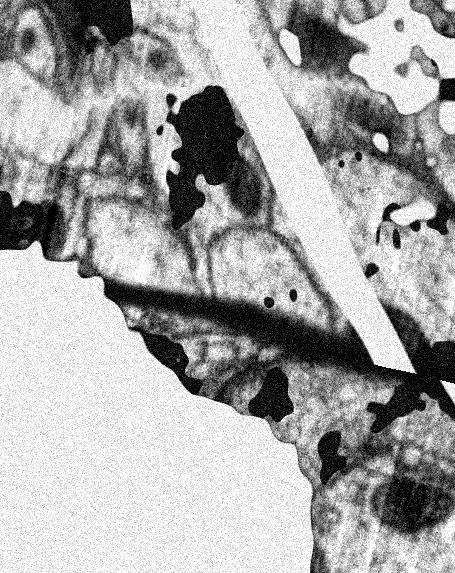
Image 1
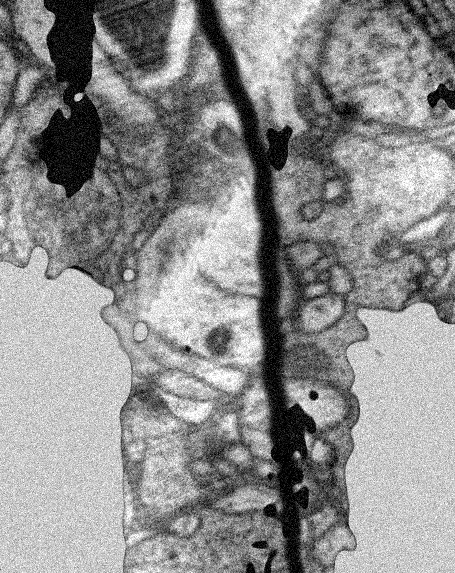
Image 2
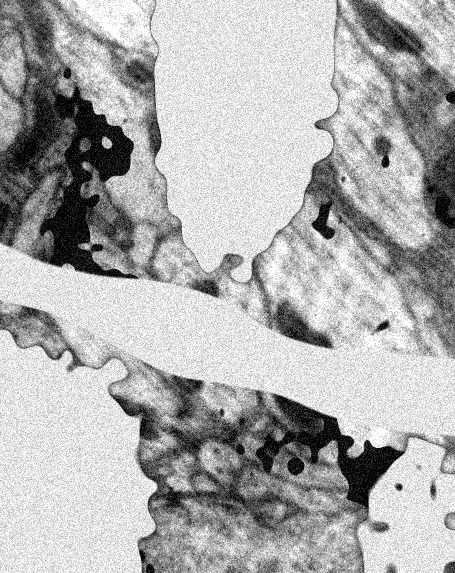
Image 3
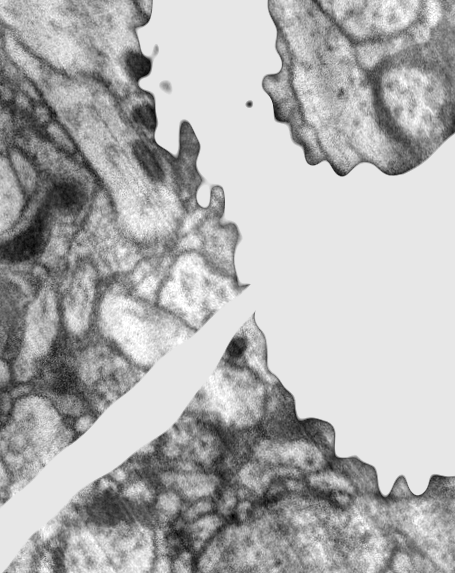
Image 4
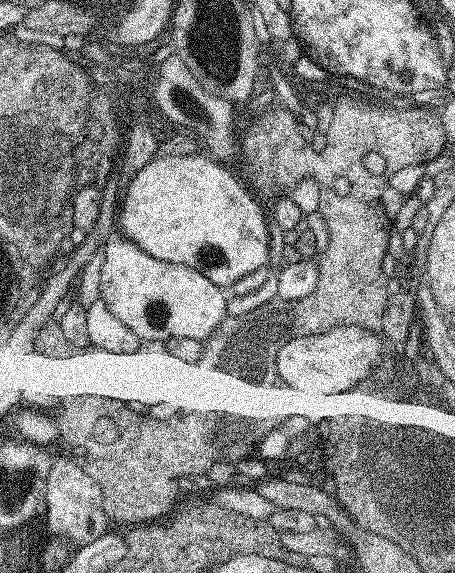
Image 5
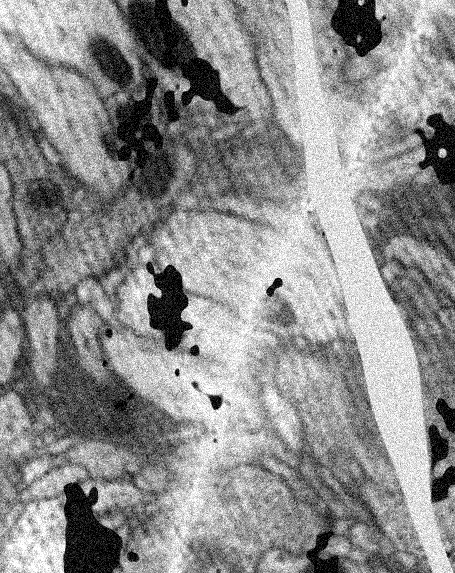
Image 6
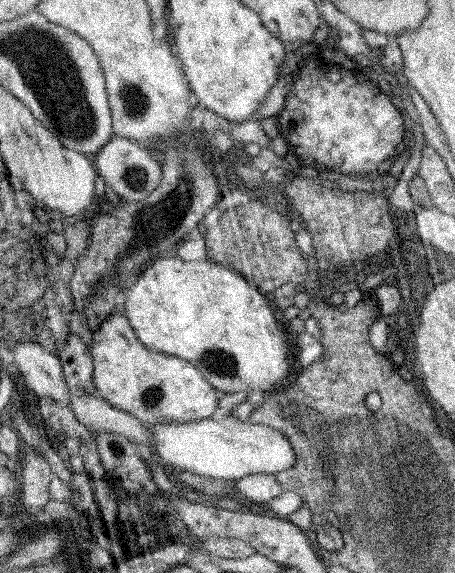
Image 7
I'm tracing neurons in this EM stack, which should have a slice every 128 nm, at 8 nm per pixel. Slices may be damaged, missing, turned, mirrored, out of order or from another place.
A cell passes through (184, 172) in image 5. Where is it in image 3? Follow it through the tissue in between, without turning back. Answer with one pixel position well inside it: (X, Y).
(334, 311)

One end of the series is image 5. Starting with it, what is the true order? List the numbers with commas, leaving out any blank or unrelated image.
5, 2, 7, 6, 4, 3, 1

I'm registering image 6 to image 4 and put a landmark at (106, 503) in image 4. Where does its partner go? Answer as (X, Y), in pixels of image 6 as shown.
(51, 472)

